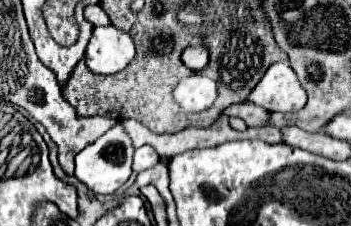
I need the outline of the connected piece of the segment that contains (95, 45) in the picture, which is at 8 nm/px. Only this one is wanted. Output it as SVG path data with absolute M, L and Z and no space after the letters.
M110 24L94 28L84 60L90 72L108 76L124 70L132 62L134 54L134 38L128 32Z

